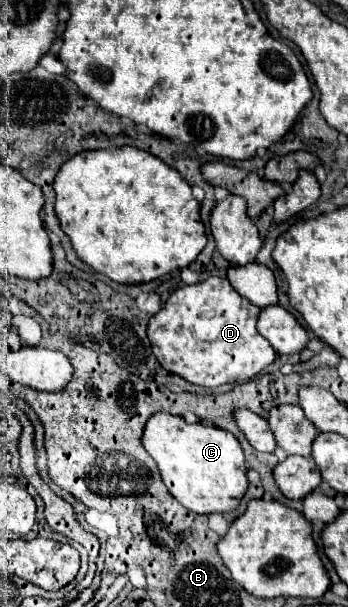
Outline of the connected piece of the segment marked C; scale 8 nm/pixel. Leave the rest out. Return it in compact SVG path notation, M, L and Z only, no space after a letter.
M156 412L144 426L142 446L156 460L168 492L196 514L230 512L238 506L248 488L242 448L228 430L198 422L188 424L180 416Z

